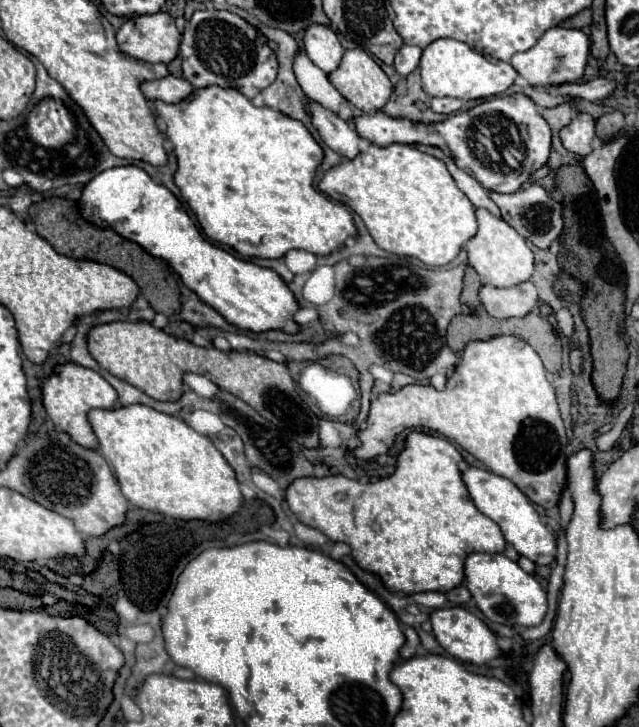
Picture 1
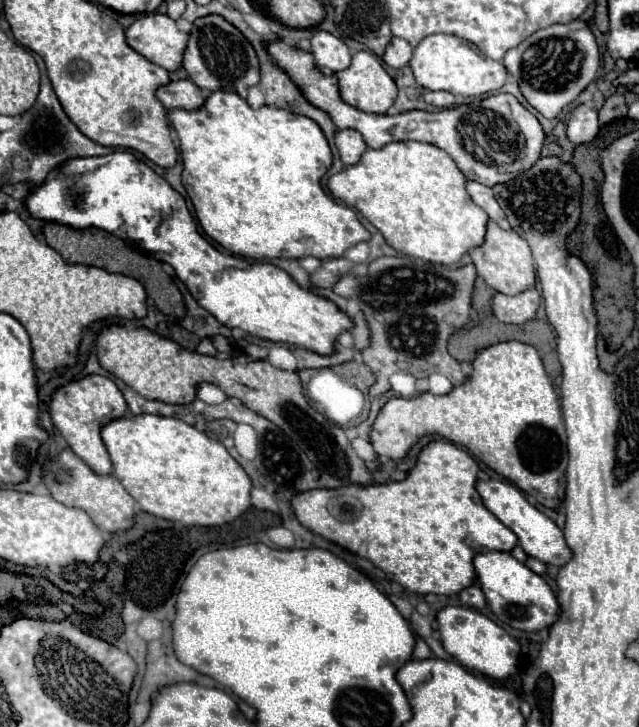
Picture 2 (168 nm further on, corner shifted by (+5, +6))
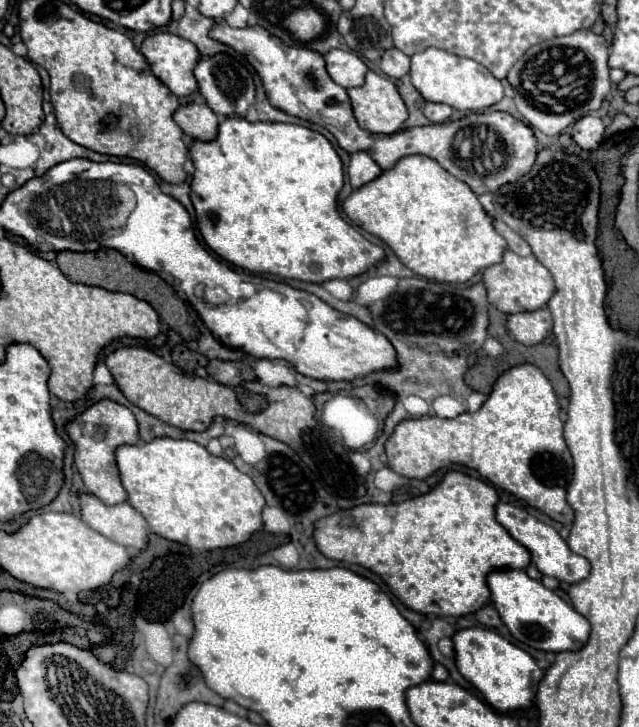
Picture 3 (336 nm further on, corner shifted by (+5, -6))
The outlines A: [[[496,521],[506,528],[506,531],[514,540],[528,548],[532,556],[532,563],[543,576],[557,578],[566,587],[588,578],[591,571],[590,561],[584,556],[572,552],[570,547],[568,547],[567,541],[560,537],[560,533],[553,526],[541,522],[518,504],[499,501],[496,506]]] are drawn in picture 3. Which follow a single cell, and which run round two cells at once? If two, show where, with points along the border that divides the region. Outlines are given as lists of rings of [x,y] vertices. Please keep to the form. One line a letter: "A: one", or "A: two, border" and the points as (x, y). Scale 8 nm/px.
A: one

